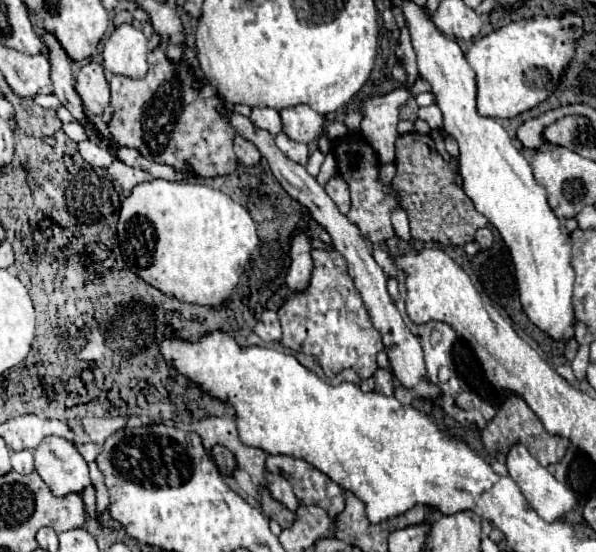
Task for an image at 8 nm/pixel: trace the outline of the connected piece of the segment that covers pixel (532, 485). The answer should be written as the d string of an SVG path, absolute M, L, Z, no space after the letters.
M515 445L509 453L507 453L507 469L511 479L519 485L519 489L523 491L523 495L527 497L529 505L549 523L563 519L565 513L569 513L571 509L577 507L577 499L573 491L569 487L565 487L565 483L559 483L545 467L541 467L535 457L523 447L523 445Z

